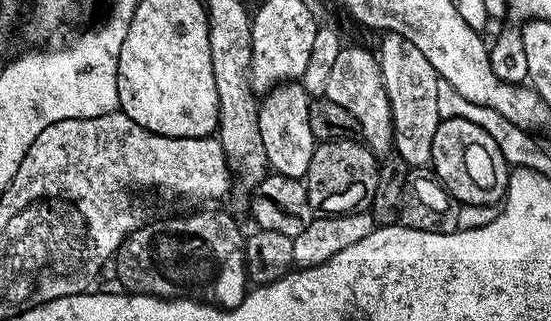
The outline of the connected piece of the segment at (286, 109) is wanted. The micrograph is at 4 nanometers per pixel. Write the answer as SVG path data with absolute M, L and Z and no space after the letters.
M283 82L269 90L259 102L258 129L267 166L275 173L286 175L287 178L305 178L309 171L310 159L317 140L310 129L309 103L311 98L301 82Z

